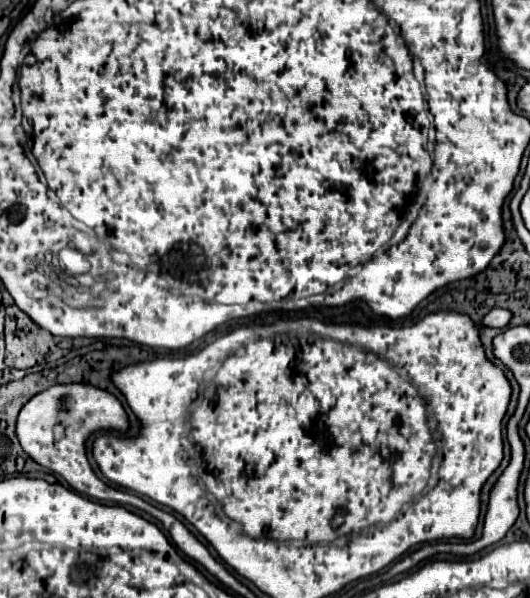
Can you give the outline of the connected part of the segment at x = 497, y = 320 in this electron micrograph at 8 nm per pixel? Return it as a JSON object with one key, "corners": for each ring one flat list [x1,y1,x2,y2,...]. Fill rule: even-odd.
{"corners":[[492,309,482,323,488,327,508,327,508,321,512,319,512,313,508,309]]}

